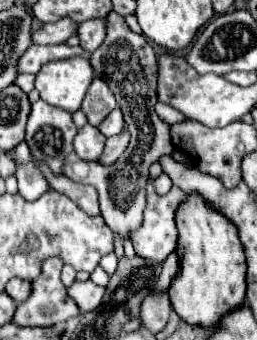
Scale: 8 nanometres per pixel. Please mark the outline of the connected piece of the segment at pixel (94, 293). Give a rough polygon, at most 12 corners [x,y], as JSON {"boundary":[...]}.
{"boundary":[[87,280],[67,292],[81,312],[101,306],[105,288]]}

